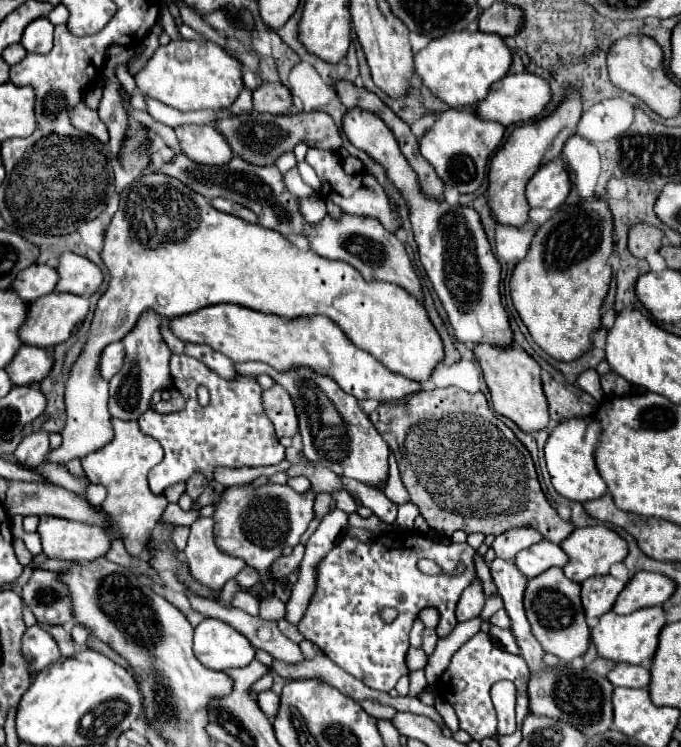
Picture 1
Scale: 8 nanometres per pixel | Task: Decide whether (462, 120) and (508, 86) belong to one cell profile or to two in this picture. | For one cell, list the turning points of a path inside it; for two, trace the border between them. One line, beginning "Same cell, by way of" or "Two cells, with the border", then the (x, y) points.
Two cells, with the border (474, 110), (474, 112), (477, 114), (477, 117), (480, 117), (483, 121), (494, 121), (500, 123), (505, 128)

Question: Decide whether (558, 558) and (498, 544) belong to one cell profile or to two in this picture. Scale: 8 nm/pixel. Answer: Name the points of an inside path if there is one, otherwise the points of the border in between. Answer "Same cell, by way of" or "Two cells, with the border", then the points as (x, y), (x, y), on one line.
Two cells, with the border (514, 560), (523, 549), (528, 549), (531, 545), (539, 543), (544, 538)

